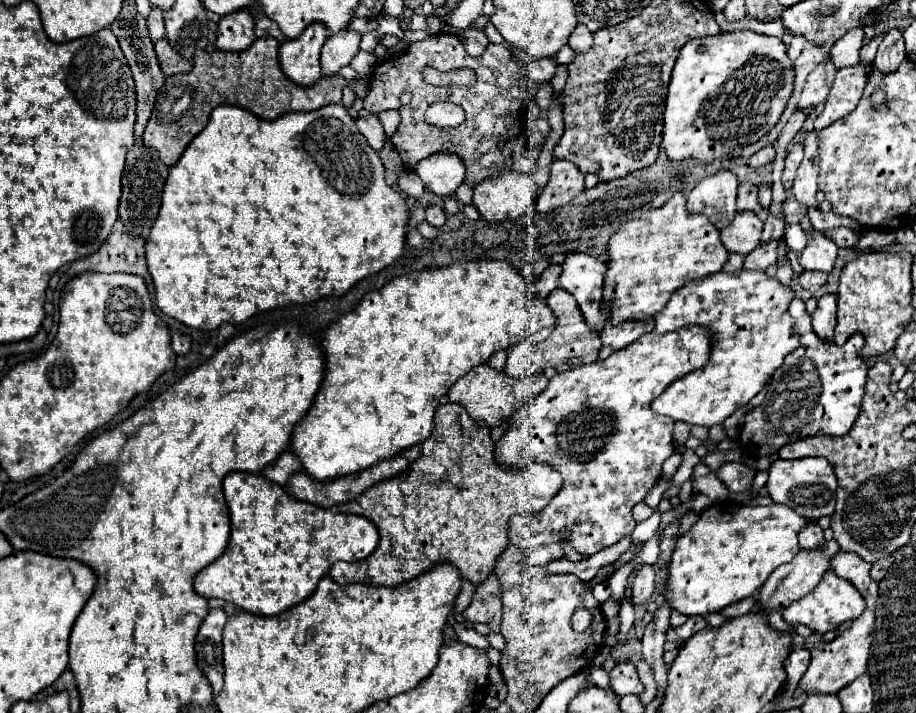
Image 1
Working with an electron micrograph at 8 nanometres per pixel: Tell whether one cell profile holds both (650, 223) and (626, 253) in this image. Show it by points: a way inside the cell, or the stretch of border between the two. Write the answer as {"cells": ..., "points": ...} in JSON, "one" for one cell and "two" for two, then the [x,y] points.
{"cells":"one","points":[[642,243]]}

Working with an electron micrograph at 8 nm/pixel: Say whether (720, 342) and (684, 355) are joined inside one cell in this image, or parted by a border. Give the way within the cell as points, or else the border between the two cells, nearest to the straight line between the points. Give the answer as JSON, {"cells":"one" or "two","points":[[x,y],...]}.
{"cells":"two","points":[[670,332],[690,325],[703,326],[703,328],[709,331],[711,339],[711,353],[707,365],[674,381]]}

